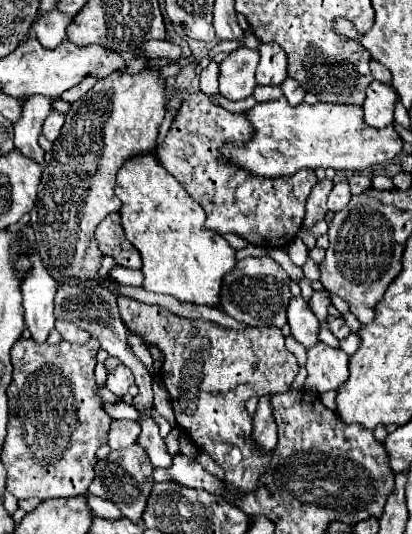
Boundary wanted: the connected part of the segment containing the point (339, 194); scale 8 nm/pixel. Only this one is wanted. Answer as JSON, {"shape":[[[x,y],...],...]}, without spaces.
{"shape":[[[344,180],[344,182],[338,182],[338,184],[332,188],[330,196],[328,196],[328,210],[332,210],[332,212],[342,210],[342,208],[350,202],[350,198],[352,198],[352,194],[350,194],[348,182],[346,182],[346,180]]]}

